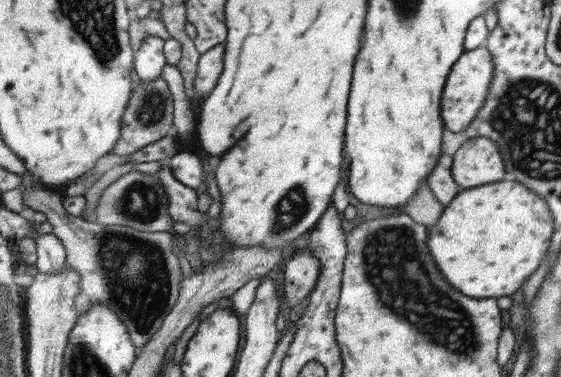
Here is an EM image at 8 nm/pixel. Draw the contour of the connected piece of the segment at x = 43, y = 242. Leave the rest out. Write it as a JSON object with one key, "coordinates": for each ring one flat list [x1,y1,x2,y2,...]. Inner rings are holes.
{"coordinates":[[33,235,36,251,37,265,40,273,54,274,64,270,67,265,68,251,57,235]]}

